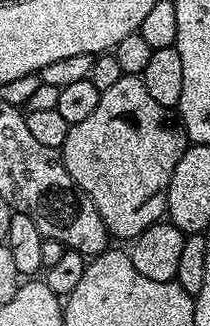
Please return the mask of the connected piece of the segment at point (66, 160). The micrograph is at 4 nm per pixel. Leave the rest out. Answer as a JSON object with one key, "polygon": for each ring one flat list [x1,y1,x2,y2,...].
{"polygon":[[123,75,120,83,108,87,100,95,100,103,96,103,96,111,88,115,88,119,76,123,68,131,68,139,64,139,60,156,68,175,72,175,77,189,100,211,100,219,104,219,107,229,115,238,139,237,144,230,163,220,166,213,166,196,168,183,172,179,172,171,176,163,180,163,180,155,186,149,188,138,177,124,170,122,171,114,152,95,148,95,148,87,144,87,141,76]]}

